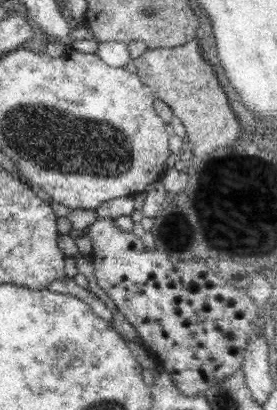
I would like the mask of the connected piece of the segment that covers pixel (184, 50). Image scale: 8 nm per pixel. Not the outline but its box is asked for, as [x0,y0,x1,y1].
[134,39,240,157]

